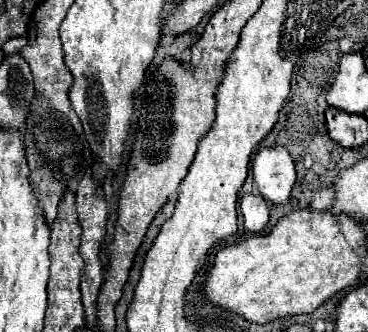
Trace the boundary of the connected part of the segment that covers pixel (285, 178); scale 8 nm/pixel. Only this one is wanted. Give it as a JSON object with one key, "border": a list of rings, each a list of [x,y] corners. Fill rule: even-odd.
{"border":[[[263,147],[253,159],[253,177],[259,193],[279,205],[289,199],[295,185],[295,165],[285,147]]]}

